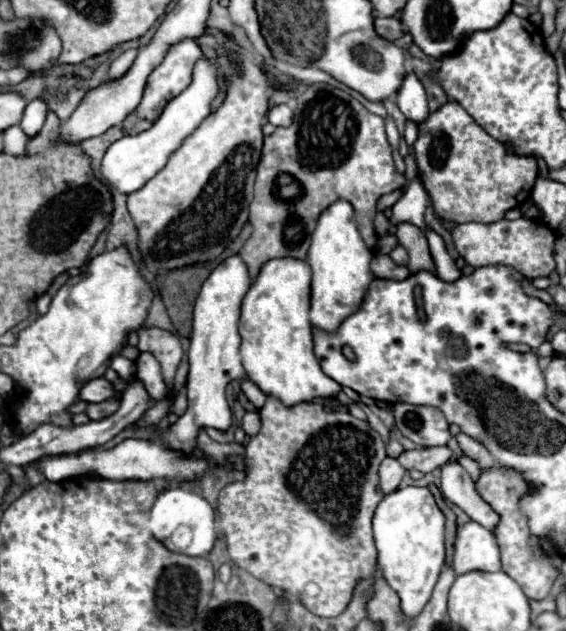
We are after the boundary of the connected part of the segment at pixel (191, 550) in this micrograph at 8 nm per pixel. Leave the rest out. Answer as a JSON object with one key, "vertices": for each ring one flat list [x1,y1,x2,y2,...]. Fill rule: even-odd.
{"vertices":[[172,486,158,494,150,510,150,532,170,552,178,552,186,556,206,556,216,540,214,510,198,492,186,490,182,486]]}

